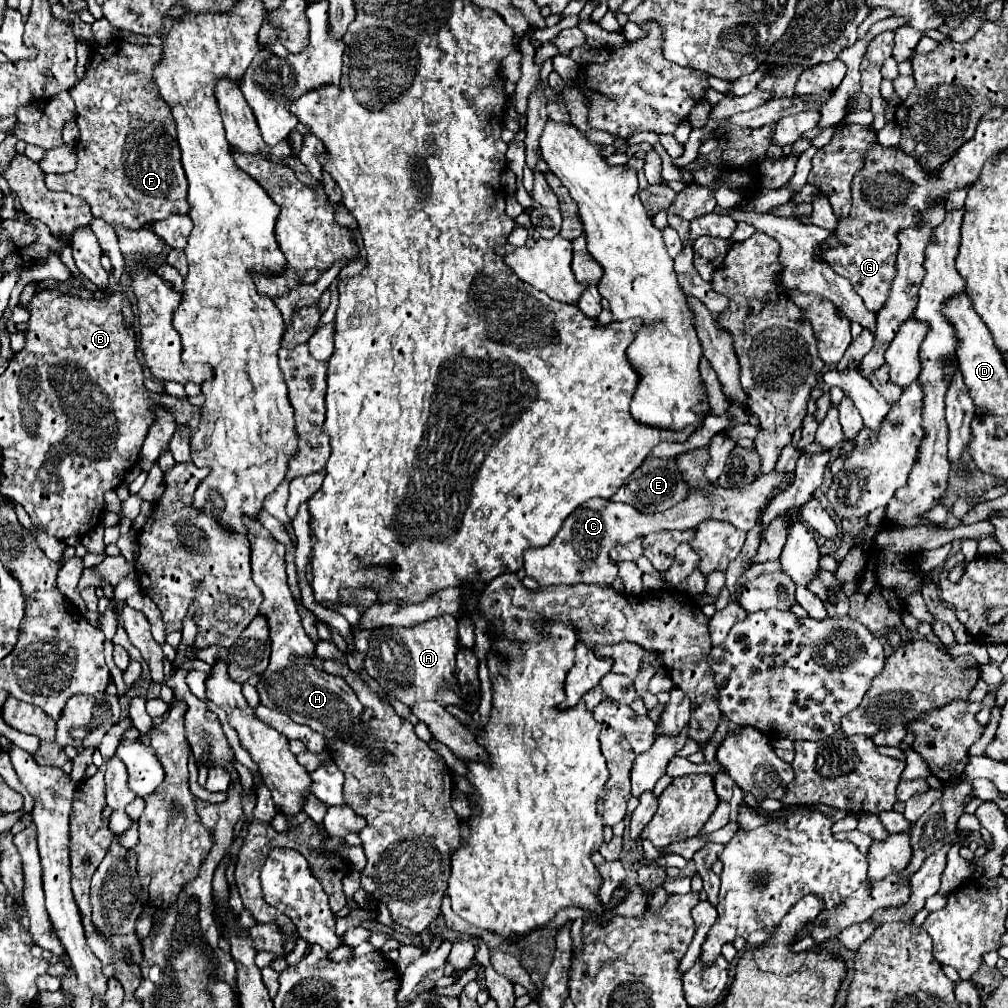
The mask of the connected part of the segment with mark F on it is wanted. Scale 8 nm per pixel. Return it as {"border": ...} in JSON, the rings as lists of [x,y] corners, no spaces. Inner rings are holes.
{"border":[[[114,39],[108,45],[94,45],[84,81],[70,89],[78,113],[76,123],[80,127],[80,139],[76,143],[78,167],[66,175],[48,175],[46,185],[52,191],[68,191],[84,199],[90,203],[92,215],[102,217],[110,225],[140,229],[170,213],[188,213],[188,185],[180,161],[174,117],[170,115],[170,107],[158,99],[158,87],[154,87],[152,79],[160,59],[162,47],[156,45],[132,45],[122,39]]]}

